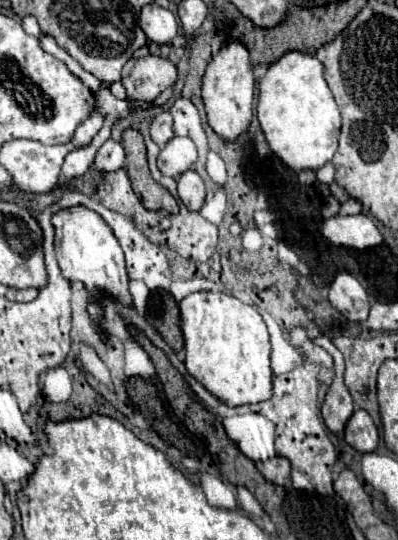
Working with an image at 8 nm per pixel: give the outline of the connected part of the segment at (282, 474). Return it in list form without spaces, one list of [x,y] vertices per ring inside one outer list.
[[[275,456],[275,458],[269,458],[265,462],[257,462],[257,468],[269,482],[283,486],[283,488],[291,486],[291,476],[289,476],[291,464],[289,464],[289,460]]]

